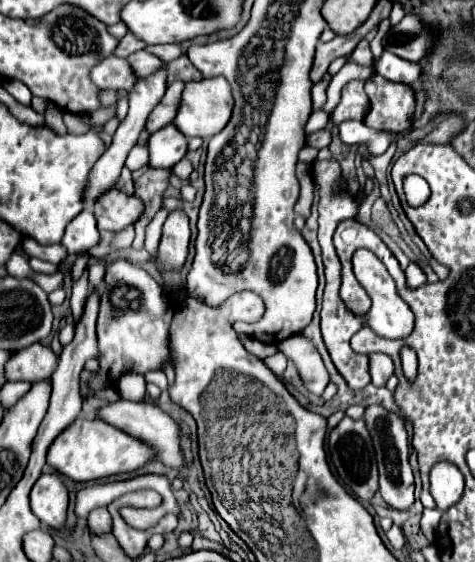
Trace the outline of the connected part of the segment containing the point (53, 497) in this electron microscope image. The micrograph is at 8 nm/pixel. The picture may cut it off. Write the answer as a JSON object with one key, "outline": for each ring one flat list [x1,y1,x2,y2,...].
{"outline":[[59,472,41,474,31,490,31,510,33,514,51,528,61,528,67,518,69,494,59,478]]}

